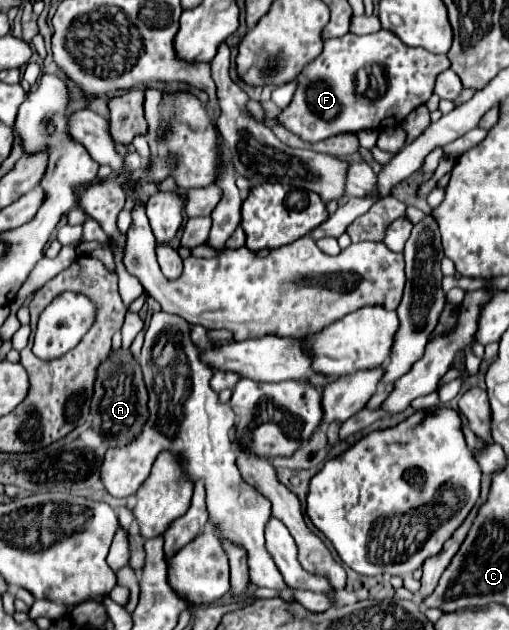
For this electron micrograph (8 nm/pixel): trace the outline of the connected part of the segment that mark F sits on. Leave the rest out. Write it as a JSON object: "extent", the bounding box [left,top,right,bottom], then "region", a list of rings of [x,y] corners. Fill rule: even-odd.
{"extent":[279,29,449,143],"region":[[[387,29],[371,35],[347,33],[325,41],[321,55],[297,75],[297,91],[291,105],[281,111],[279,121],[309,143],[317,143],[339,133],[385,127],[387,123],[401,125],[411,111],[429,101],[435,77],[445,69],[449,69],[449,59],[445,55],[407,47]],[[359,73],[365,73],[365,85],[363,79],[359,79],[363,77]]]}

